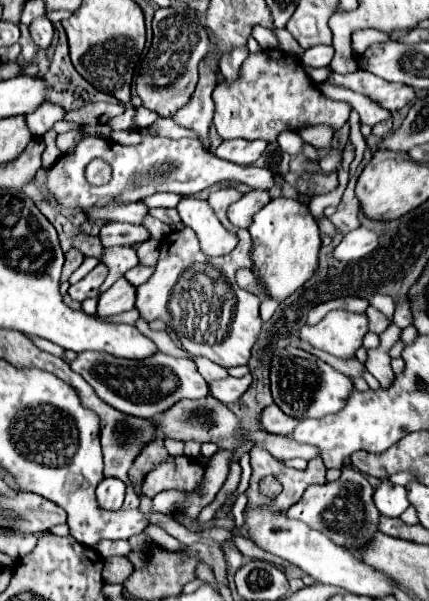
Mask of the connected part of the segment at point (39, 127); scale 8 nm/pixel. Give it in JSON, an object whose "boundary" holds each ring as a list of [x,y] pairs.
{"boundary":[[[45,102],[35,114],[29,114],[25,120],[27,120],[27,128],[29,128],[31,136],[43,138],[43,134],[47,130],[51,130],[57,120],[63,120],[63,116],[65,116],[65,110],[61,110],[61,106]]]}

